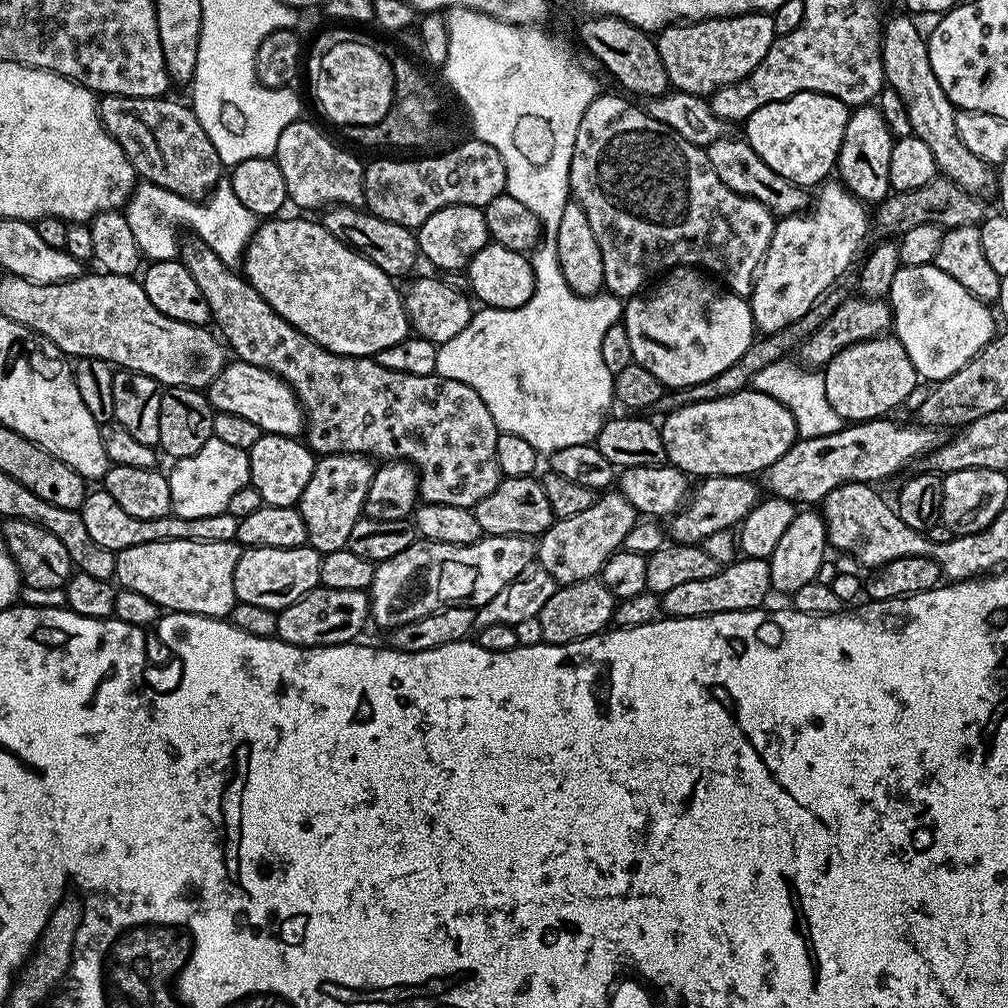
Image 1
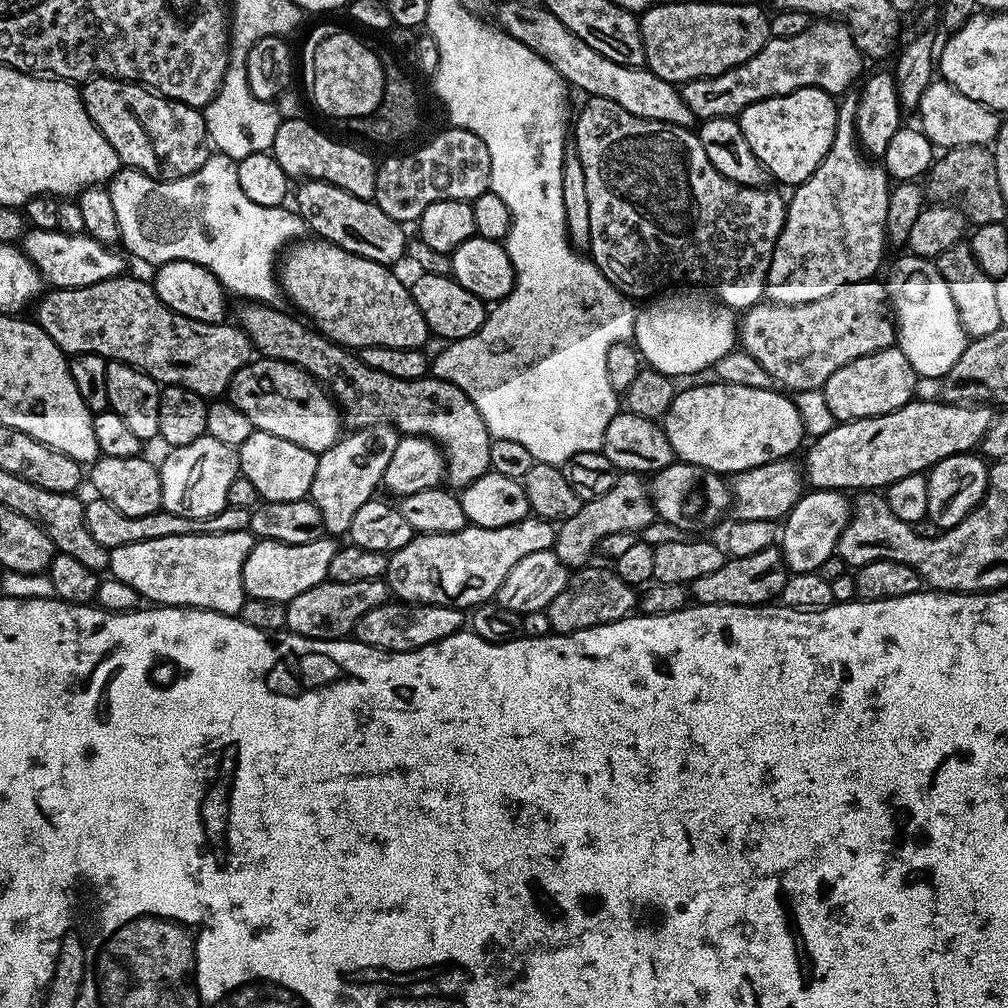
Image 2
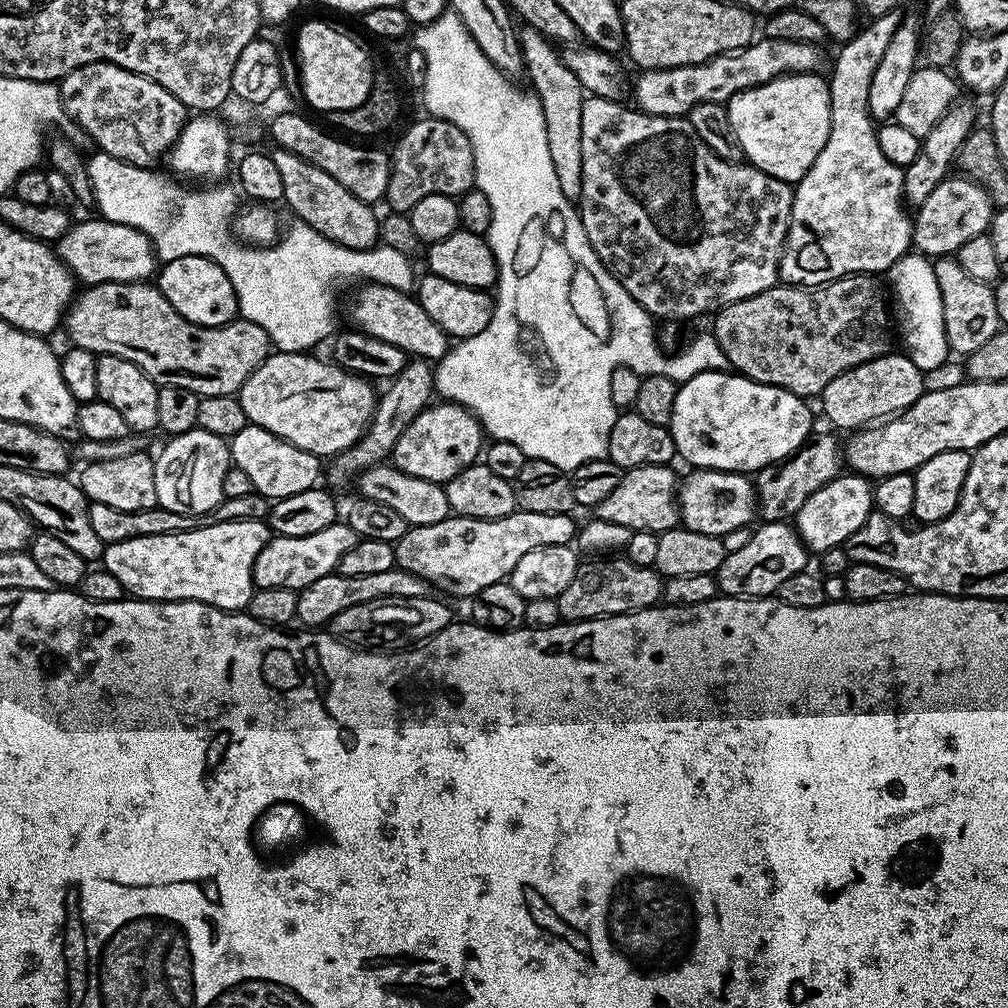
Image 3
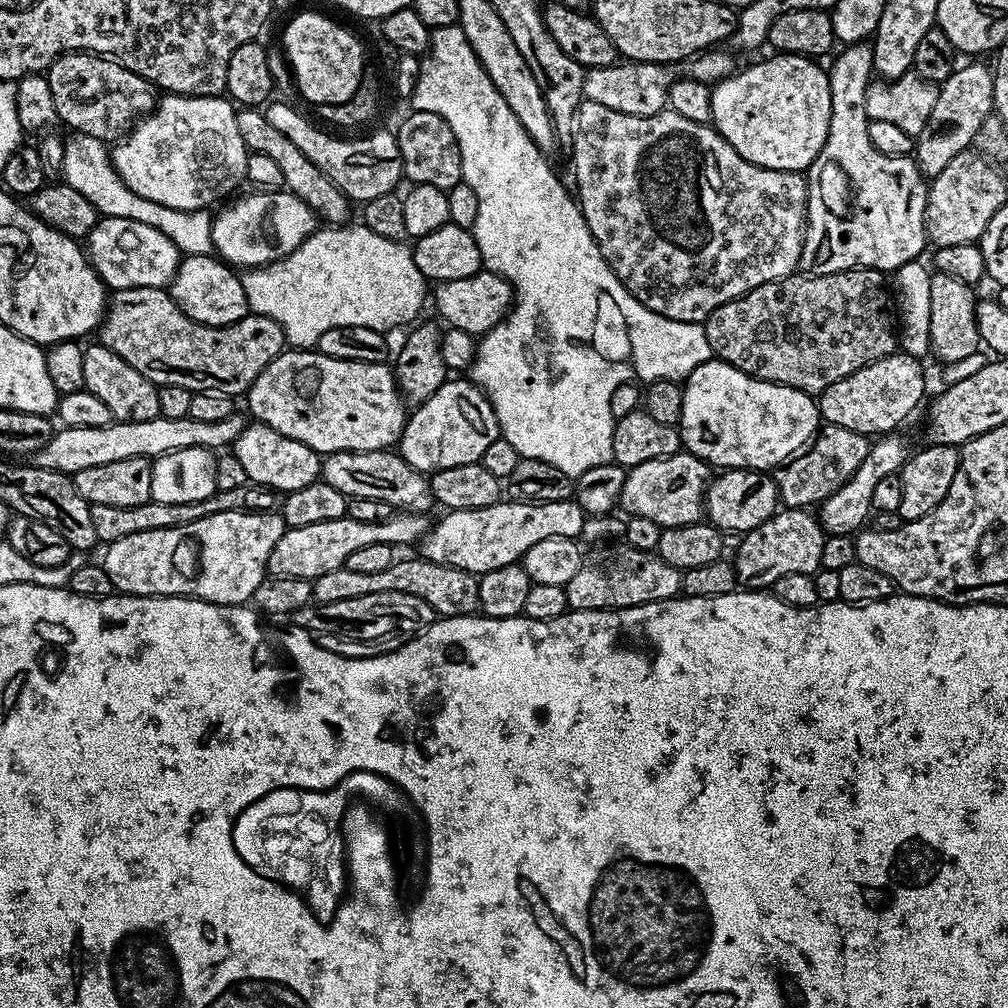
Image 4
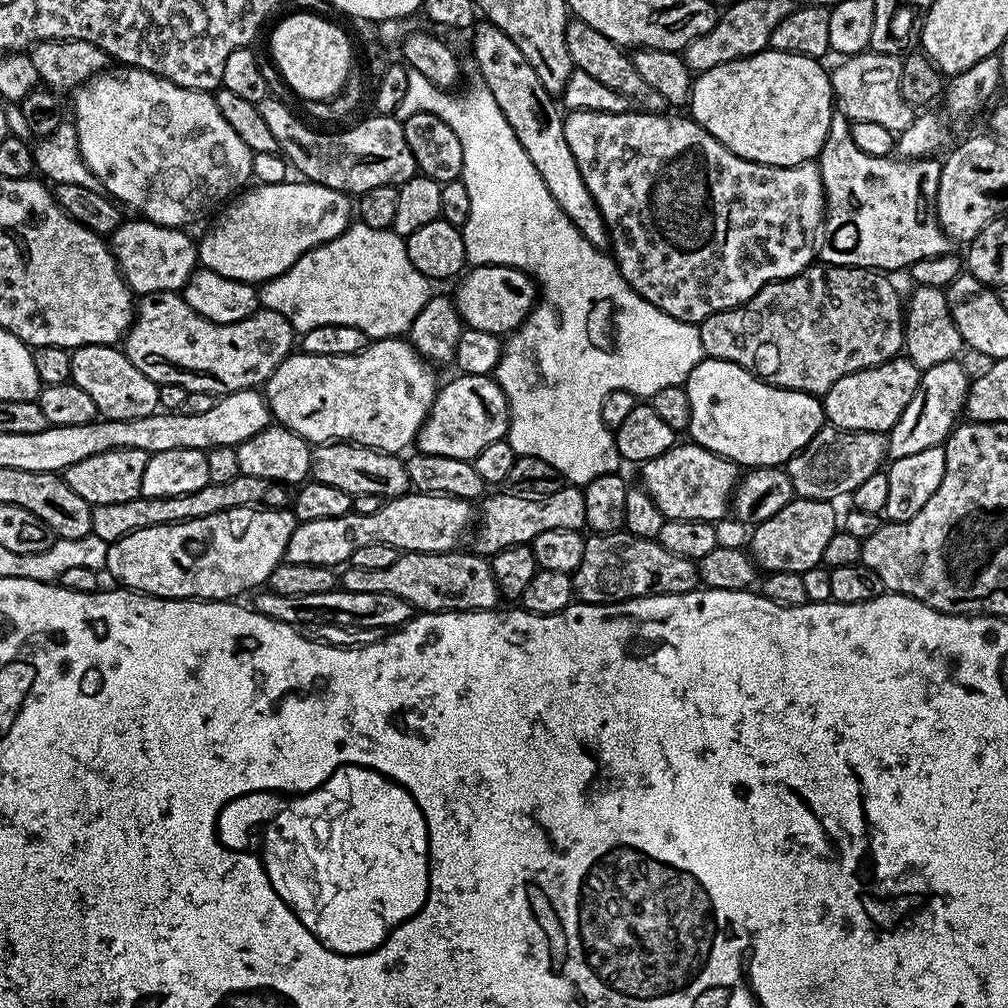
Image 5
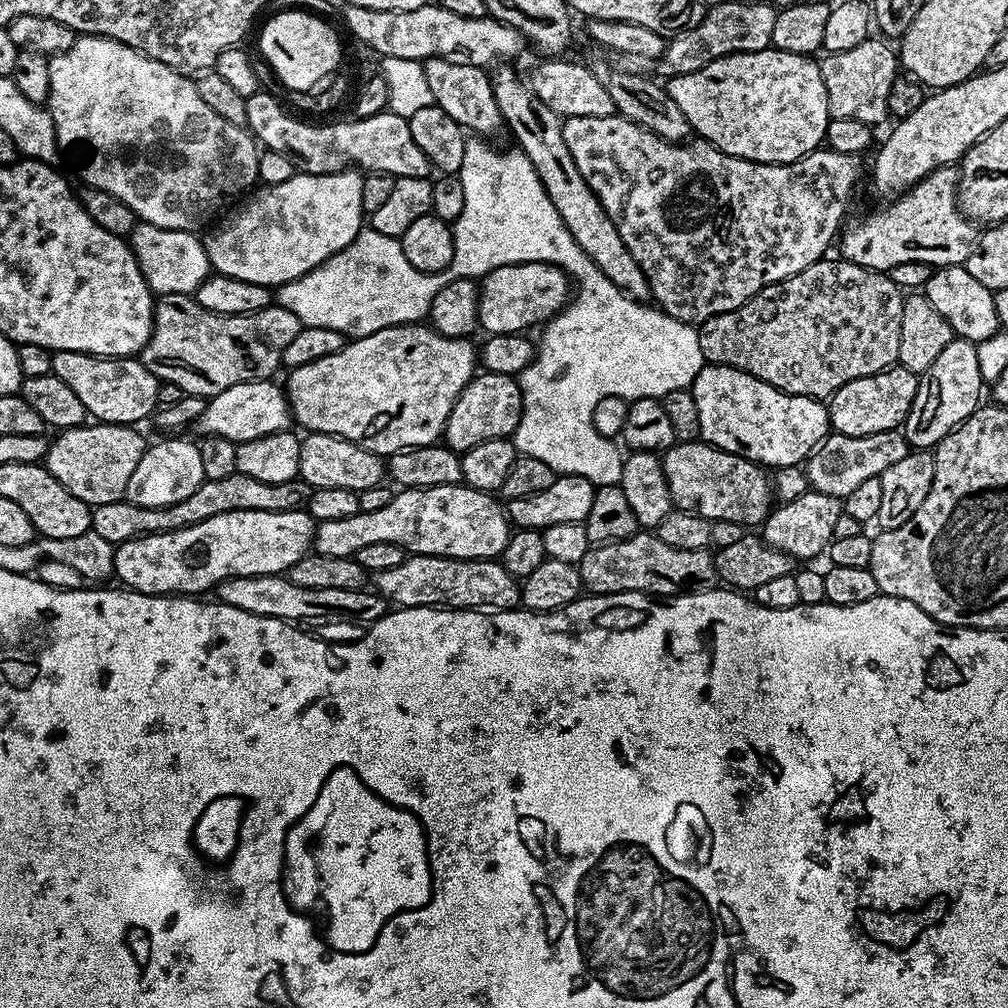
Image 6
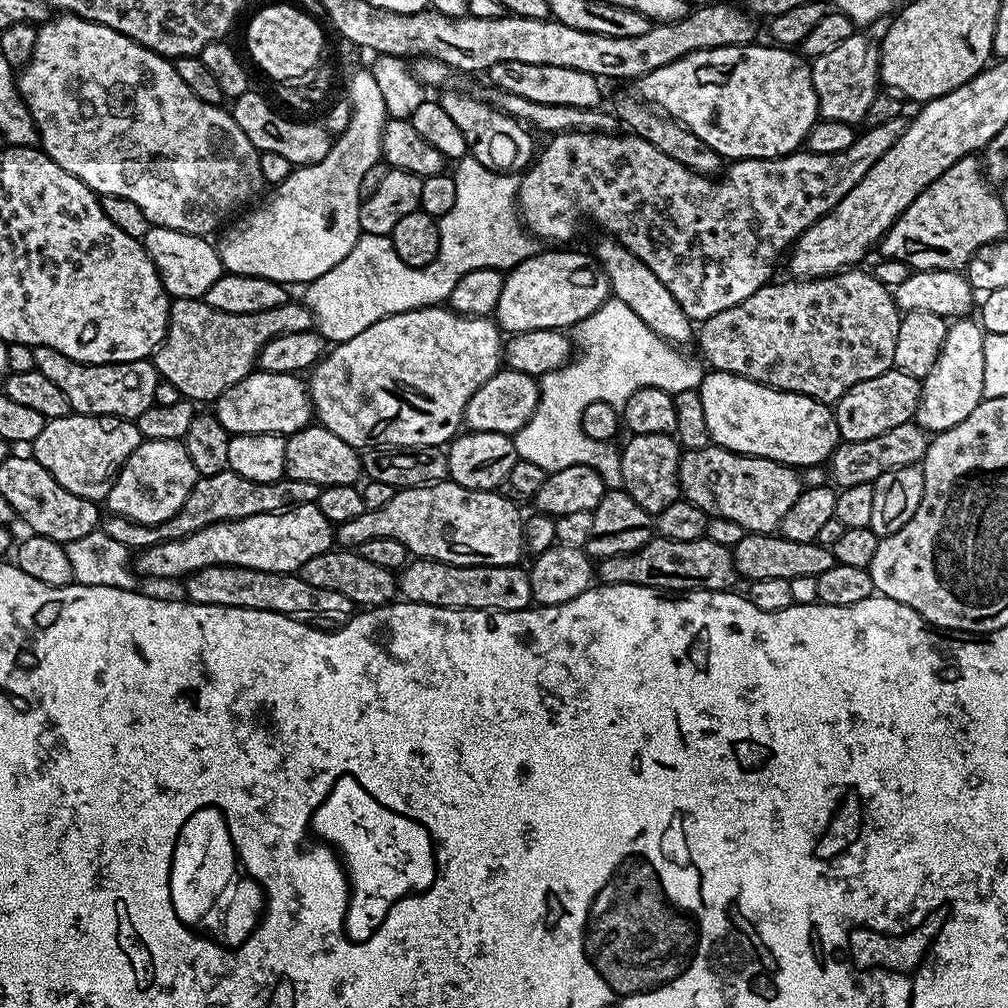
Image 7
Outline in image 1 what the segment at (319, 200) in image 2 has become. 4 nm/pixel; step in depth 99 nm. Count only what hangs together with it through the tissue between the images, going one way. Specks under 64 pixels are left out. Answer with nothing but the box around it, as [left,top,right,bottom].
[322,206,418,278]

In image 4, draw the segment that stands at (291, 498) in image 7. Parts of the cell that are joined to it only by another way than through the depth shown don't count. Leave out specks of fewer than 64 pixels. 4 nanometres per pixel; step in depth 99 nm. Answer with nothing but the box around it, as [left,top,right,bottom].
[90,483,273,545]

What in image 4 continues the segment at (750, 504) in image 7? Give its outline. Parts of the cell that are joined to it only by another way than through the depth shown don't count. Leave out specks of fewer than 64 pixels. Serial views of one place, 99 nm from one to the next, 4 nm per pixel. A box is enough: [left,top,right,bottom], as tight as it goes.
[619,451,710,528]

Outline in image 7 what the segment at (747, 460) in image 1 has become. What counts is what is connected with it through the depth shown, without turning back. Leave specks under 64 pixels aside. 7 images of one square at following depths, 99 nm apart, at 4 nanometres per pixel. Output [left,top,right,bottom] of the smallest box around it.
[698,370,841,469]

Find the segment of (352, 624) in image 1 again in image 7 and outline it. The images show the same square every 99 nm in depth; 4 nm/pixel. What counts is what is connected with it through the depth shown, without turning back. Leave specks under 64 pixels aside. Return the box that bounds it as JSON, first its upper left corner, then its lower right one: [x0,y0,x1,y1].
[398,558,533,612]

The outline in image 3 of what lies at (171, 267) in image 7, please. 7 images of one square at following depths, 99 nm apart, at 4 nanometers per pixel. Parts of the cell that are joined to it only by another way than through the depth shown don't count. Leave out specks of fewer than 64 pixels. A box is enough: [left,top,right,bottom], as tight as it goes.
[55,218,158,285]

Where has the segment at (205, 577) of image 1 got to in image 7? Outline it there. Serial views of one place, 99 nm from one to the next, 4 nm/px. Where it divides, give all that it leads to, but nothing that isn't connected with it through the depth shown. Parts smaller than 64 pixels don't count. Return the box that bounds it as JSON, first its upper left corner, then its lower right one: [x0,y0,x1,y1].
[134,502,334,580]

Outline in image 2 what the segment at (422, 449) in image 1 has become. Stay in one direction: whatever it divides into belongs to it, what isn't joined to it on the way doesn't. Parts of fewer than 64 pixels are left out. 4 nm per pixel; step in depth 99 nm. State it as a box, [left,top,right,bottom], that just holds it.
[234,302,494,490]

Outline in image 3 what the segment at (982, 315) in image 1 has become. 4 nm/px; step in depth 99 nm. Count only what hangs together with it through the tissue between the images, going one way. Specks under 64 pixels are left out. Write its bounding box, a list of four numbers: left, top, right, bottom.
[887,254,950,373]

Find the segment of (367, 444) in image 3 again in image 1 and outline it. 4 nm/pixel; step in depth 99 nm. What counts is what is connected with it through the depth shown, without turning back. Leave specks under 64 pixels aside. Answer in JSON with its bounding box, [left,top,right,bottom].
[298,452,375,554]

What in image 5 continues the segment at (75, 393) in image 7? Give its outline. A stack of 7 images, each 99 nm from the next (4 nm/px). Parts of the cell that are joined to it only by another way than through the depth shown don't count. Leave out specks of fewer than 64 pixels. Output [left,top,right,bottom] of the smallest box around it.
[71,344,160,420]

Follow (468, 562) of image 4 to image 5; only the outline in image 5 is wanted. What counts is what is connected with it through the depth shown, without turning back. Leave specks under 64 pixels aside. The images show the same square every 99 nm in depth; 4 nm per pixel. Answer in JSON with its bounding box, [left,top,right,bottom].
[475,486,586,558]

